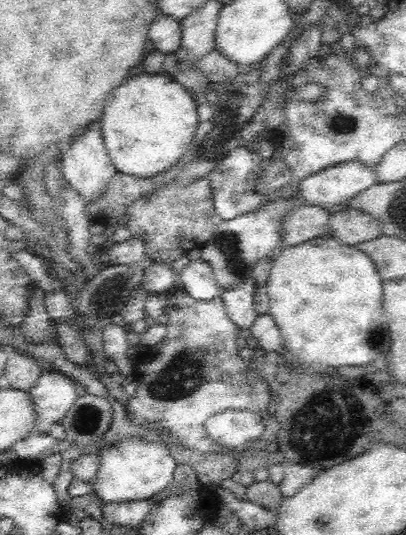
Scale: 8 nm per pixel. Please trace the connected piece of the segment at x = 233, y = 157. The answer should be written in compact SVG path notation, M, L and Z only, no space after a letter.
M239 146L230 151L209 173L211 189L213 190L214 208L221 219L227 221L241 215L258 210L267 205L267 195L256 190L255 166L262 157L257 151L251 151L247 146Z

